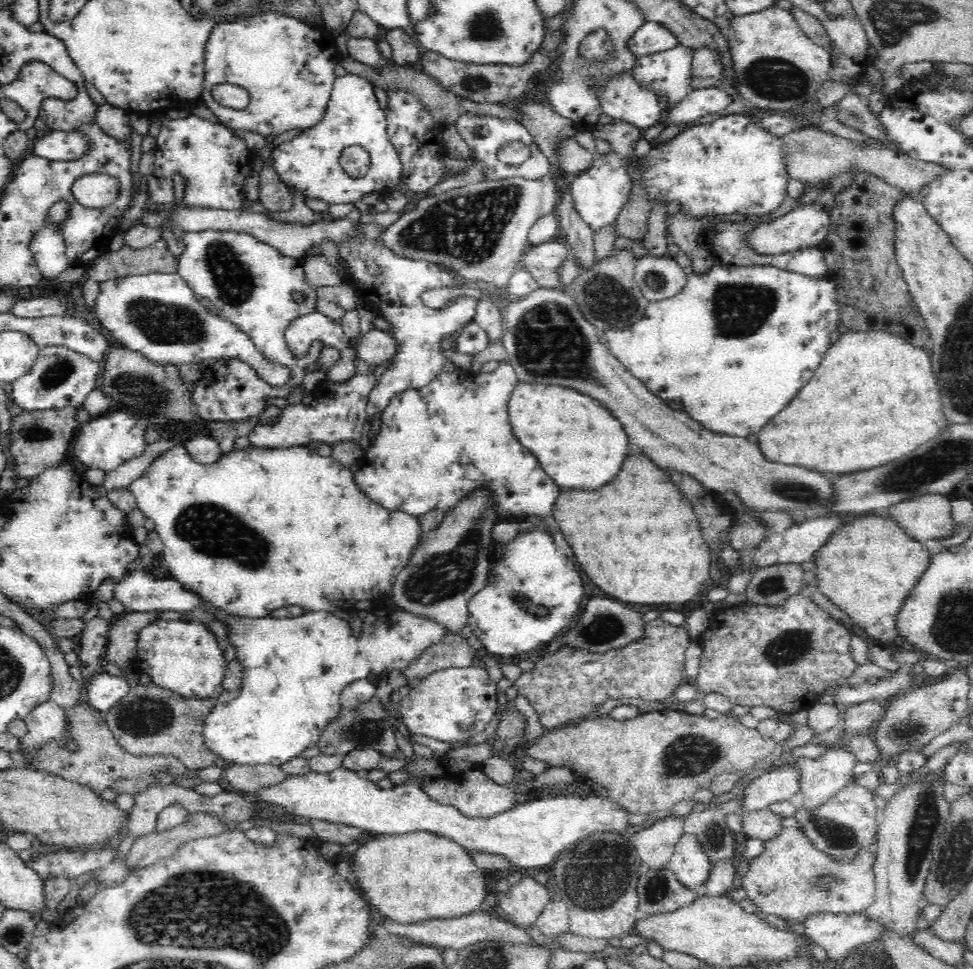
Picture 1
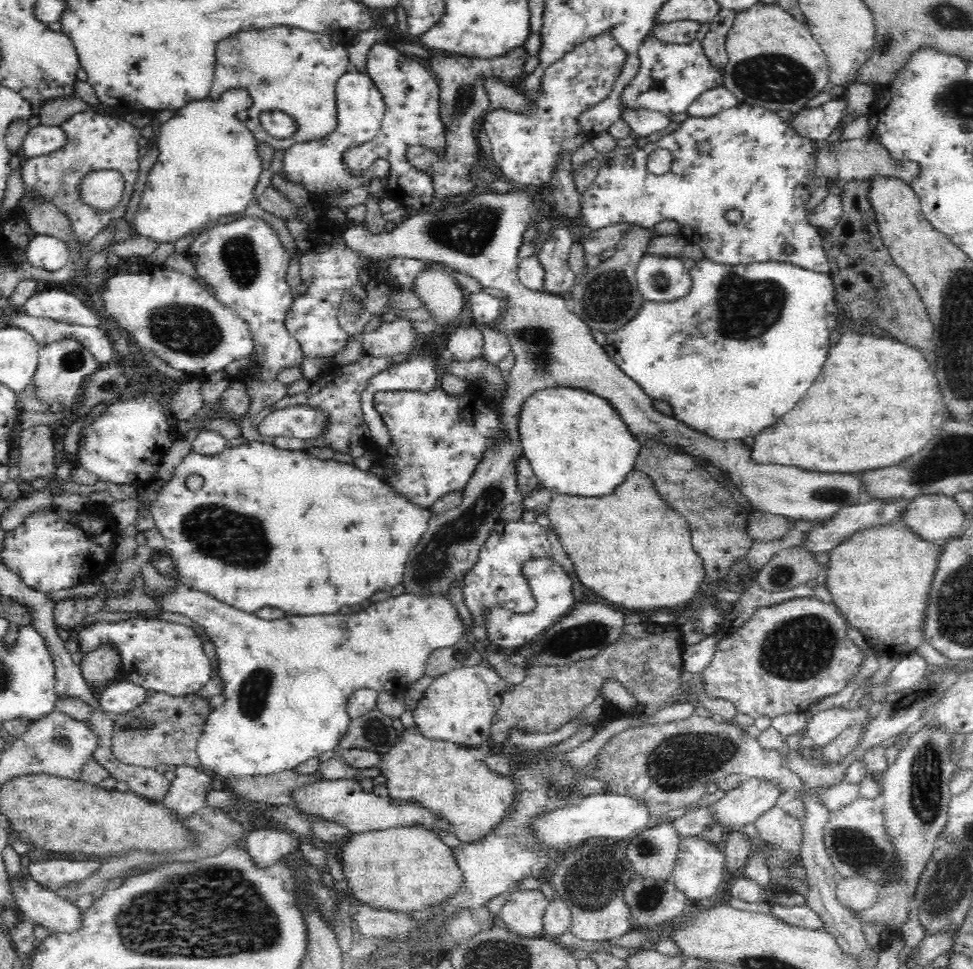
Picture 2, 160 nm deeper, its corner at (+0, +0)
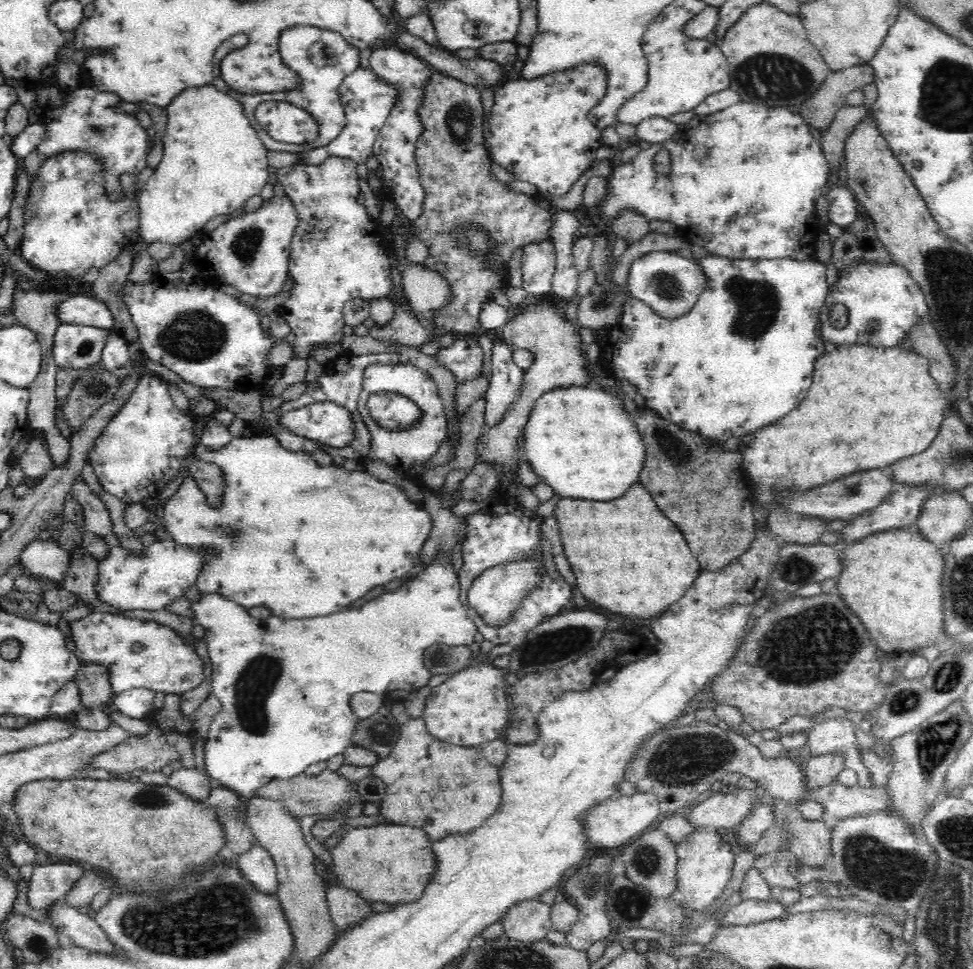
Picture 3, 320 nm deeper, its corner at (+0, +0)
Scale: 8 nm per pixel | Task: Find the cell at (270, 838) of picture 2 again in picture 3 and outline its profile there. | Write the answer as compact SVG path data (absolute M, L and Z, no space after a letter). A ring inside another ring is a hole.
M254 842L253 848L241 855L234 864L238 866L246 880L250 880L256 890L264 894L277 894L277 869L268 851Z

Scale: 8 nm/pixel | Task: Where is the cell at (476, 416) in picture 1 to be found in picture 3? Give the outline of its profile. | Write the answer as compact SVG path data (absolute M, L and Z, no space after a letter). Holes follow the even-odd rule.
M396 392L372 393L367 400L371 417L382 427L390 430L406 430L418 419L421 410L407 396Z

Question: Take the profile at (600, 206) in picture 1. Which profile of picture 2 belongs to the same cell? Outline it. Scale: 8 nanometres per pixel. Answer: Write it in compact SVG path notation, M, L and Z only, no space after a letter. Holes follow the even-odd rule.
M740 103L732 108L723 110L718 114L710 115L709 117L688 117L680 123L680 127L676 128L673 132L663 135L659 140L655 142L649 142L645 147L635 148L628 155L616 155L613 159L605 162L600 166L598 170L598 176L594 178L592 186L581 195L581 212L582 216L591 230L598 230L605 226L614 226L618 222L630 222L636 225L640 225L643 228L650 229L658 222L662 220L675 220L679 226L680 234L682 234L689 244L697 244L704 252L705 258L712 260L716 263L730 264L730 265L752 265L758 262L790 262L796 266L800 266L806 270L814 270L818 273L829 273L831 270L829 258L823 248L823 237L818 233L818 229L808 221L808 211L806 210L806 204L810 200L810 194L814 192L814 180L816 180L816 141L814 139L803 137L798 134L794 127L778 116L776 111L752 106L746 103ZM702 142L710 144L712 149L710 152L702 154L700 148L702 148ZM657 148L665 148L672 151L672 168L670 172L666 174L652 174L647 169L647 158L650 153ZM728 210L738 210L741 212L741 219L735 223L732 223L726 219L724 214Z

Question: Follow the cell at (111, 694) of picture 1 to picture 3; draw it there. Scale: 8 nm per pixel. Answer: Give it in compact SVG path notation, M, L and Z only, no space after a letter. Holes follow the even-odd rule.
M132 688L114 695L111 701L121 714L129 718L146 719L153 712L154 696L156 693L153 690Z

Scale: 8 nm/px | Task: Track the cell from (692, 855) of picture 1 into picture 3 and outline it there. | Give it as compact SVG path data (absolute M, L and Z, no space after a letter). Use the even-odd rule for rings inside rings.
M703 828L689 834L682 842L675 843L678 856L677 863L677 888L675 897L687 911L702 911L712 906L726 890L735 858L730 844L722 840L720 834L711 828Z

